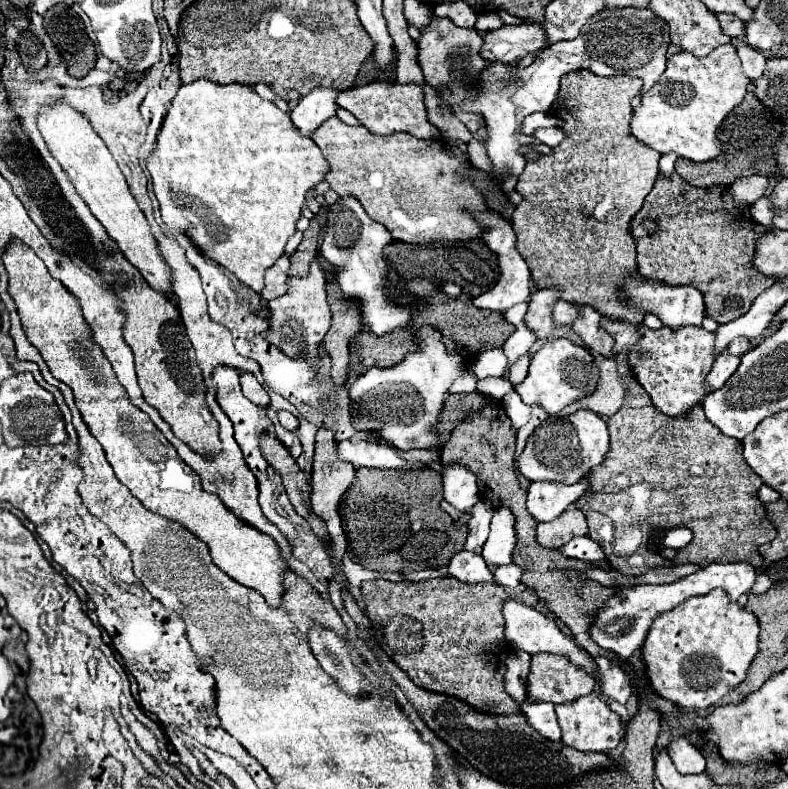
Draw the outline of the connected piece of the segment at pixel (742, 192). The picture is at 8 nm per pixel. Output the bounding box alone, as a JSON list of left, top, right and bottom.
[731,176,767,206]

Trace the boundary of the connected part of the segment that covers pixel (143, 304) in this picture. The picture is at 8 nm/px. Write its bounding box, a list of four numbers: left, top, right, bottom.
[95,252,221,458]

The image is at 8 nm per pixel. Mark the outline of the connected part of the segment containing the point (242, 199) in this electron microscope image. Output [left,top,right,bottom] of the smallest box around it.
[147,80,329,292]

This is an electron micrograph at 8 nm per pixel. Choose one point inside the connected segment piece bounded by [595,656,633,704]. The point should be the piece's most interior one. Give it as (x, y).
(616, 684)

